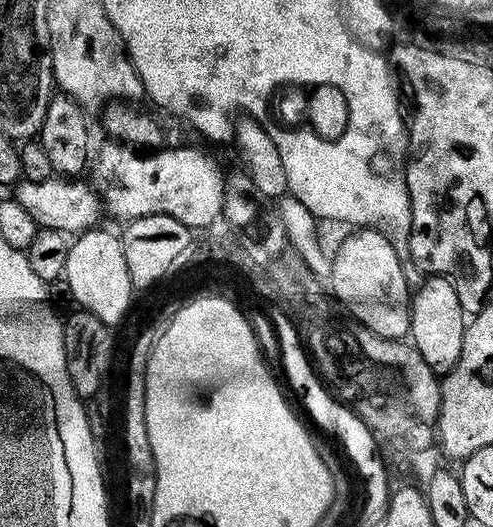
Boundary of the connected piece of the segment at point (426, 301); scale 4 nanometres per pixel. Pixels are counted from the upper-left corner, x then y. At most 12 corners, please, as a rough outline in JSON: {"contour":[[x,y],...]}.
{"contour":[[442,275],[416,286],[413,348],[444,375],[463,347],[467,314]]}

